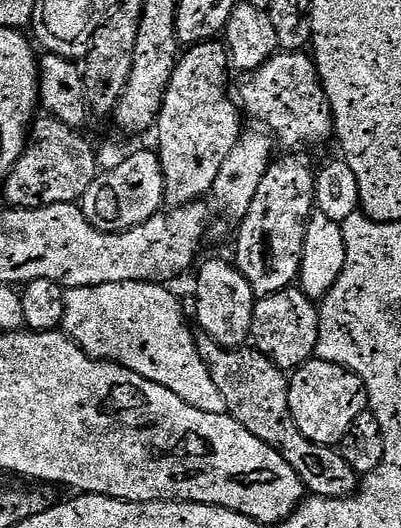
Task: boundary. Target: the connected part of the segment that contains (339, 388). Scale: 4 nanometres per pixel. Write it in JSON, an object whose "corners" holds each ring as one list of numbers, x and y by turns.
{"corners":[[313,357,304,366,291,372,288,404,298,429,311,443,336,447,343,444,356,418,368,407,368,394,364,392,363,381,354,372]]}

